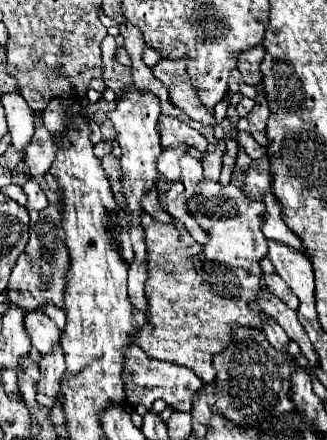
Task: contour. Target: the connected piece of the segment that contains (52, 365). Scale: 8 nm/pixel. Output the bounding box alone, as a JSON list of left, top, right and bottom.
[36,348,66,408]

